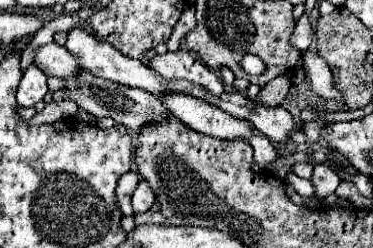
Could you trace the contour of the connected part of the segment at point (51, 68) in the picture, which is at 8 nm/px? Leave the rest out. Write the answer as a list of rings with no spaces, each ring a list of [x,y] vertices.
[[[56,43],[40,45],[34,55],[34,65],[46,75],[60,79],[74,79],[80,71],[76,57],[66,47],[60,47]]]

